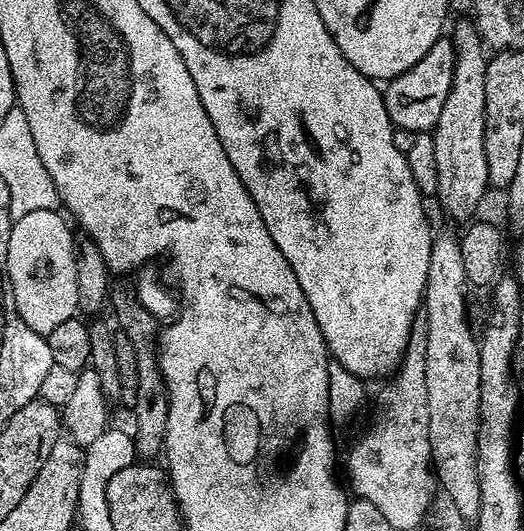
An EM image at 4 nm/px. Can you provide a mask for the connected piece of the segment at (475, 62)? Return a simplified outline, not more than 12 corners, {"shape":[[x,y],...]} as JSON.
{"shape":[[450,33],[454,78],[432,132],[436,190],[468,222],[490,188],[486,45]]}

